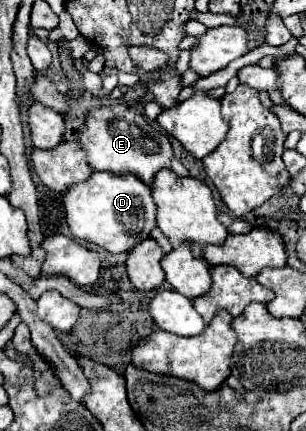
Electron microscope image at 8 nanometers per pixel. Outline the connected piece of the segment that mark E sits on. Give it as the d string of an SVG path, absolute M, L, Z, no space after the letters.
M124 101L92 109L80 131L80 145L88 153L88 163L94 171L110 171L118 175L134 173L144 185L152 185L154 175L160 169L170 169L174 159L170 139L150 125L138 109Z

